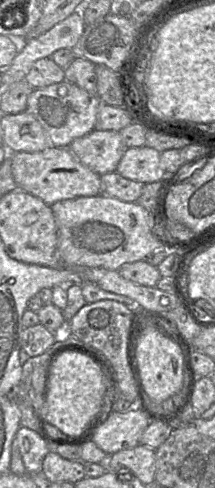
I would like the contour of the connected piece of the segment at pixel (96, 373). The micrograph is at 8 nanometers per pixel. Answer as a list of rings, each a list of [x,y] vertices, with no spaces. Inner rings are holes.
[[[62,352],[50,364],[43,383],[44,422],[62,435],[79,435],[98,412],[105,392],[105,383],[99,366],[88,356],[77,352]]]

